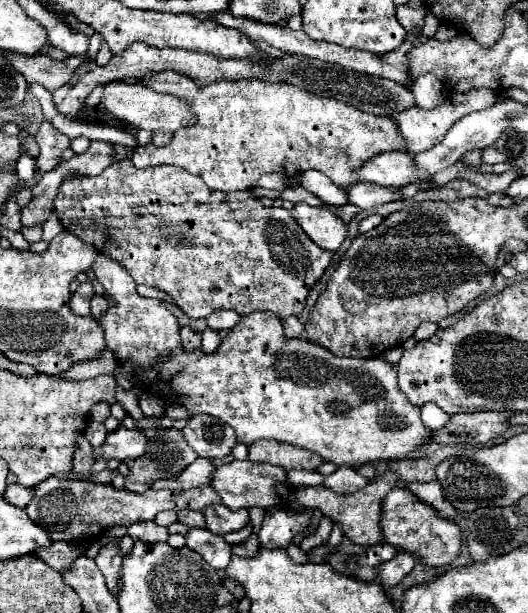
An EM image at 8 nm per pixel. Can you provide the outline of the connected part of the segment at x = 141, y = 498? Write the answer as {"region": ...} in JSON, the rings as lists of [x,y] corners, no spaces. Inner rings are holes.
{"region":[[[46,479],[34,487],[34,499],[26,507],[28,517],[50,531],[54,541],[66,541],[84,545],[92,539],[100,537],[102,531],[114,525],[132,525],[138,521],[152,521],[160,511],[172,509],[204,509],[210,505],[222,503],[218,493],[212,487],[194,487],[188,491],[170,491],[168,489],[149,489],[146,493],[132,493],[126,489],[114,489],[112,485],[102,483],[88,483],[88,481],[60,481],[60,479]]]}

